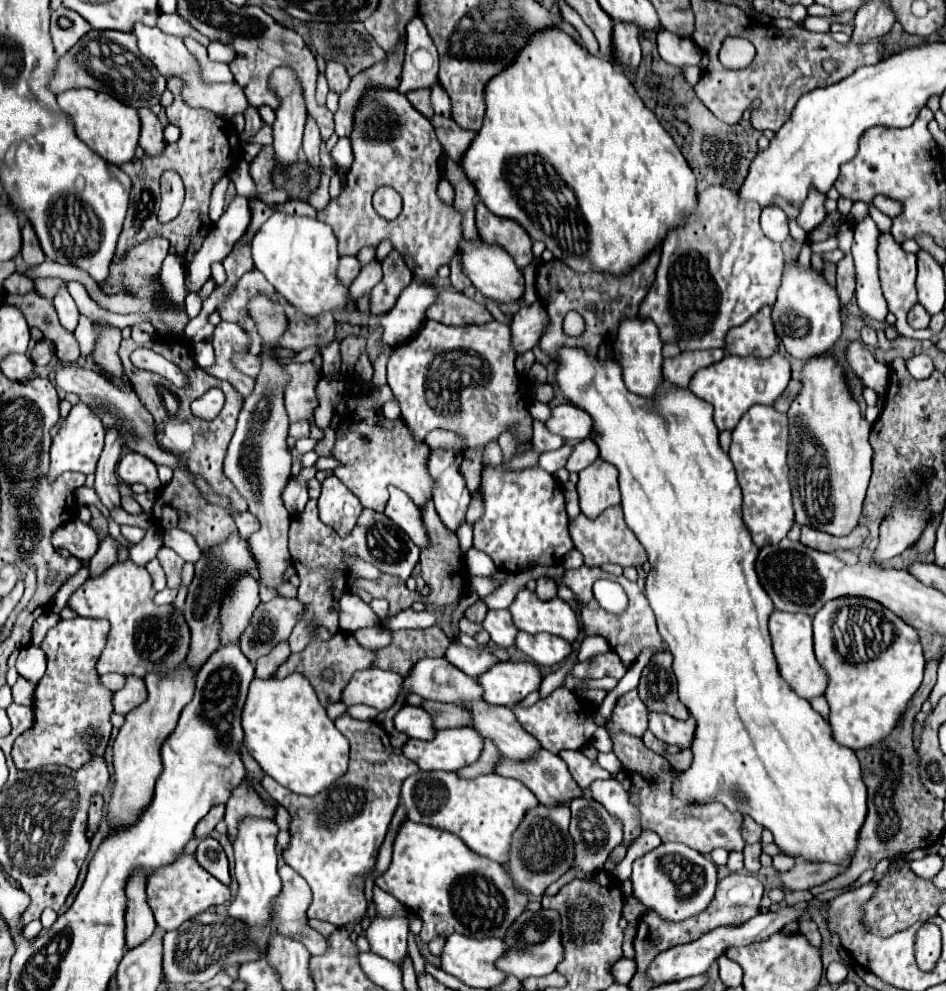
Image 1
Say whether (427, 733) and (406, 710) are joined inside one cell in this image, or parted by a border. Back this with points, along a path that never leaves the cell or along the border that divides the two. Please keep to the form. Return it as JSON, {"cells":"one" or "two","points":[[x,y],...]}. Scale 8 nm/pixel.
{"cells":"one","points":[[413,724]]}

